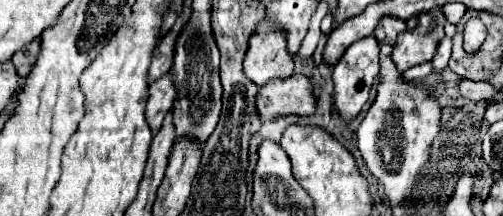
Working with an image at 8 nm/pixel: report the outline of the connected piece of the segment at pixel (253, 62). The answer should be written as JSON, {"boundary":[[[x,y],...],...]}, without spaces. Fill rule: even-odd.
{"boundary":[[[267,17],[251,35],[249,51],[245,55],[245,73],[253,83],[263,87],[275,77],[289,77],[295,69],[295,55],[287,53],[287,39],[283,29],[275,29]]]}

